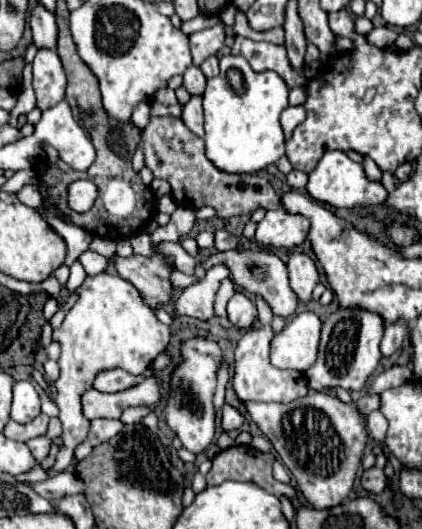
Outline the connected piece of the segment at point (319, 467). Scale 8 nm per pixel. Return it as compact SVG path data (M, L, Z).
M308 392L308 396L298 398L290 404L266 404L266 402L246 402L246 408L252 416L252 420L258 424L262 434L274 444L276 452L280 454L282 462L288 466L292 476L298 482L300 492L304 498L310 502L312 508L324 510L324 508L334 508L340 504L352 490L354 478L362 460L364 446L368 442L368 432L364 426L364 418L350 406L338 400L330 392Z

